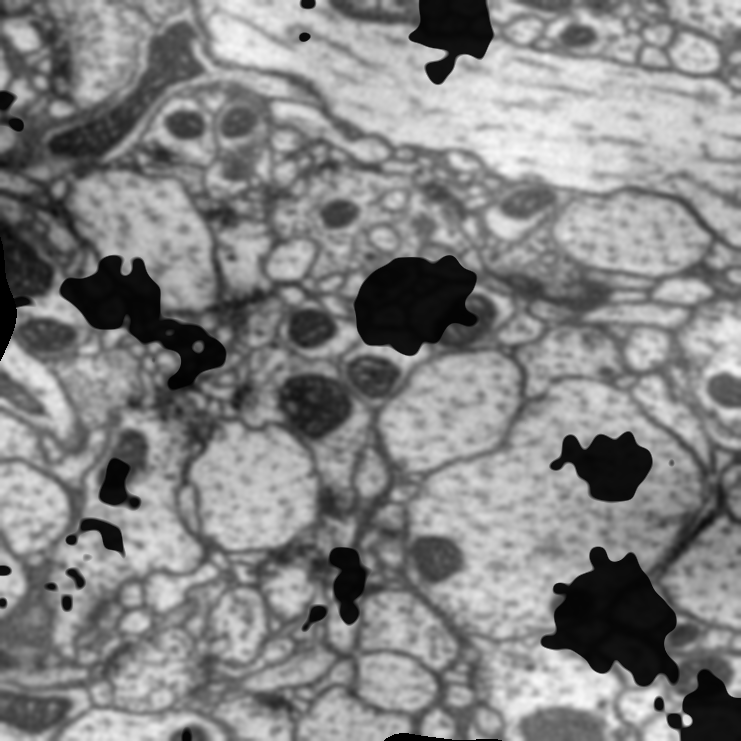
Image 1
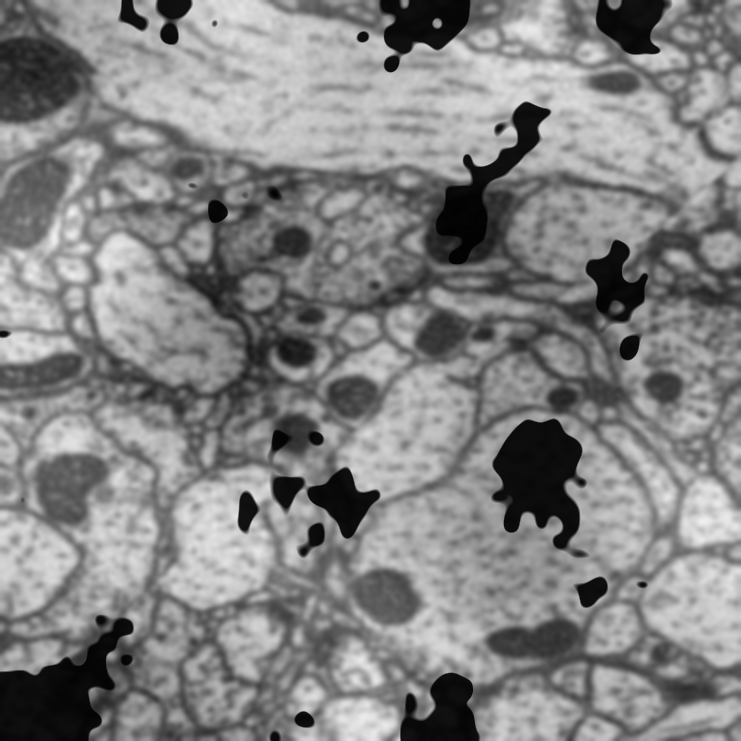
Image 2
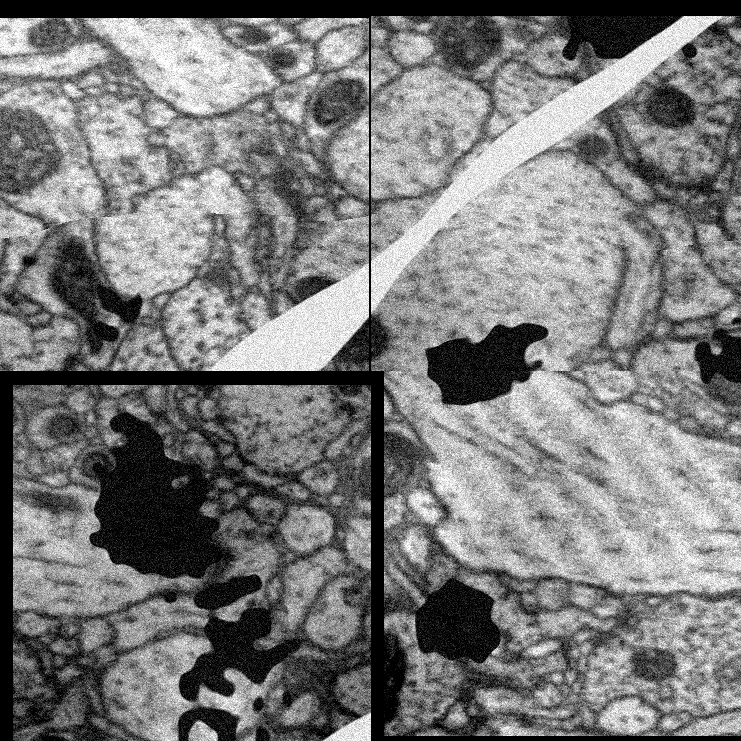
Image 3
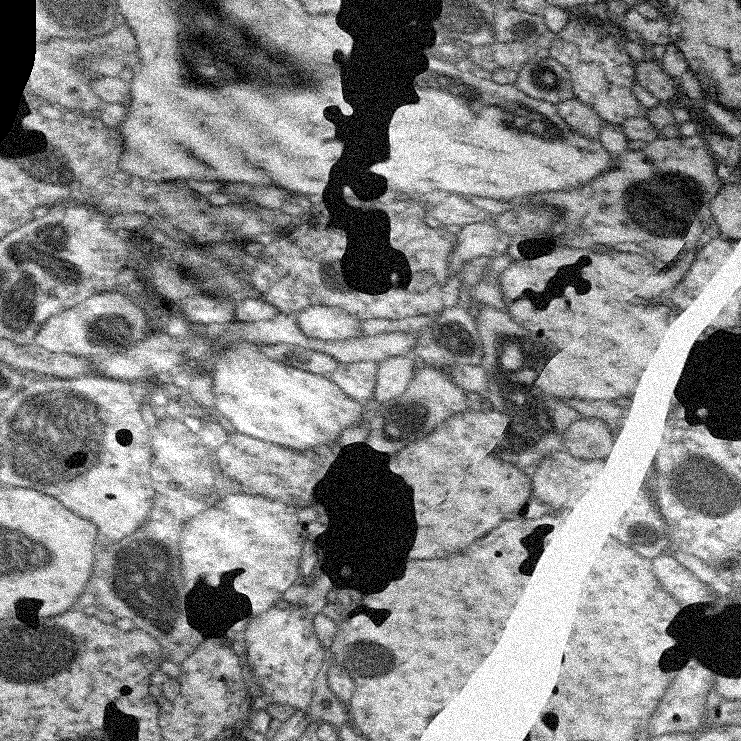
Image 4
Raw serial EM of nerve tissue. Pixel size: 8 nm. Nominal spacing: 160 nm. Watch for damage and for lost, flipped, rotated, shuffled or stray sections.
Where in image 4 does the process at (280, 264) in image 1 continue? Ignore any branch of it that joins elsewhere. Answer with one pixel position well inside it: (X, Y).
(321, 322)

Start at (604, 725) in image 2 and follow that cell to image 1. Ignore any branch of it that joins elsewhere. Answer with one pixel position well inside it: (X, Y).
(633, 706)

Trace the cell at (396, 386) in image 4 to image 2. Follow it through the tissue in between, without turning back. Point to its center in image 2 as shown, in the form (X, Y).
(361, 328)

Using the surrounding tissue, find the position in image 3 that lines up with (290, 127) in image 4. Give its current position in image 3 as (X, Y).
(597, 524)

